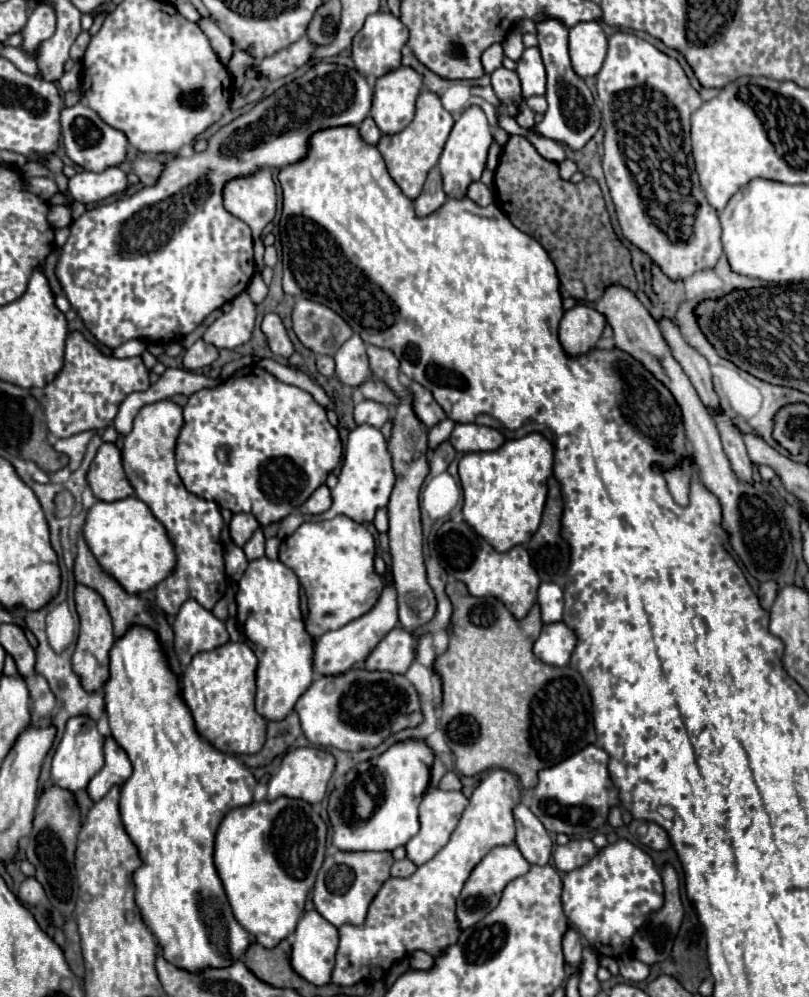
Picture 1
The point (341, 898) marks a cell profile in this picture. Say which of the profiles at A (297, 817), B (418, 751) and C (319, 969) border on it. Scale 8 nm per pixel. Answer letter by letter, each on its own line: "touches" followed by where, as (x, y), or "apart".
A: touches (317, 873)
B: touches (362, 851)
C: touches (325, 918)

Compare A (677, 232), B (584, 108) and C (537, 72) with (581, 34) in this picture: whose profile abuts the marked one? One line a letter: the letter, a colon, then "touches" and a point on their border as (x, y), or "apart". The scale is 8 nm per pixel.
A: touches (604, 57)
B: touches (570, 59)
C: apart

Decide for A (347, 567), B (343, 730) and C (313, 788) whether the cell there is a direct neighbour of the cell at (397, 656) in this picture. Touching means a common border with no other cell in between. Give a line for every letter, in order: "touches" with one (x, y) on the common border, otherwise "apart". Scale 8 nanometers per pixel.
A: apart
B: touches (384, 670)
C: apart

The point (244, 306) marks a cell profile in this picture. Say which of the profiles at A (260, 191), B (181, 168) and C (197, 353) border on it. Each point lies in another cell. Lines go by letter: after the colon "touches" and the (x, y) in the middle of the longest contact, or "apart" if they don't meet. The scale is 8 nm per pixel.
A: apart
B: touches (238, 295)
C: touches (212, 344)

